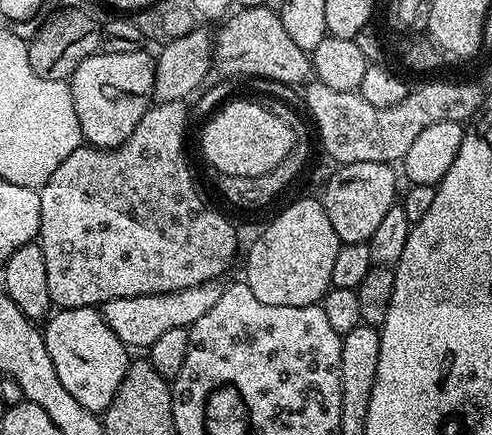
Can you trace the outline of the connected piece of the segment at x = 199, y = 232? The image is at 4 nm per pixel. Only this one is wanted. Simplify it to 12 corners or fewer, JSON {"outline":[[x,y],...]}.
{"outline":[[184,102],[40,191],[53,307],[217,281]]}

